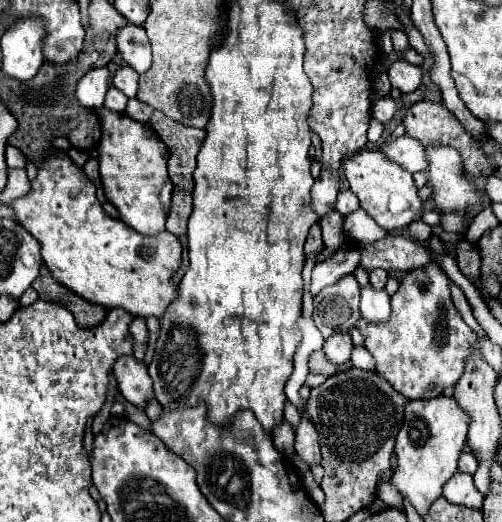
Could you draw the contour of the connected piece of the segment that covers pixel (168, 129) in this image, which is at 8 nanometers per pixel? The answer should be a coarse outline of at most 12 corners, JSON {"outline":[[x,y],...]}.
{"outline":[[152,111],[174,183],[166,231],[186,235],[192,173],[206,131]]}

